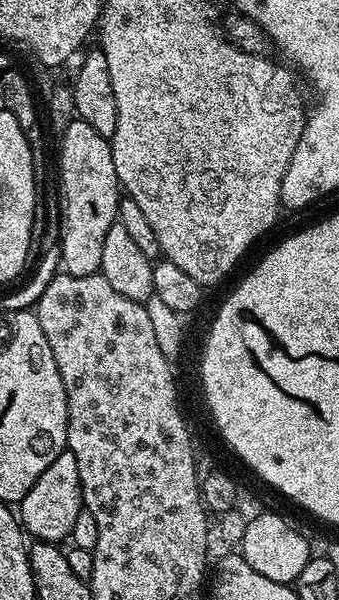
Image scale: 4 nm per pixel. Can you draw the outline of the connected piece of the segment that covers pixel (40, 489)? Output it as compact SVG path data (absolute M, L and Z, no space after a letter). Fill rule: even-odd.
M69 449L63 450L41 476L37 476L37 484L25 492L25 496L17 504L17 517L26 533L40 542L56 544L70 539L73 523L85 509L83 489L81 488L81 472L77 472L77 456ZM32 534L32 535L31 535Z

